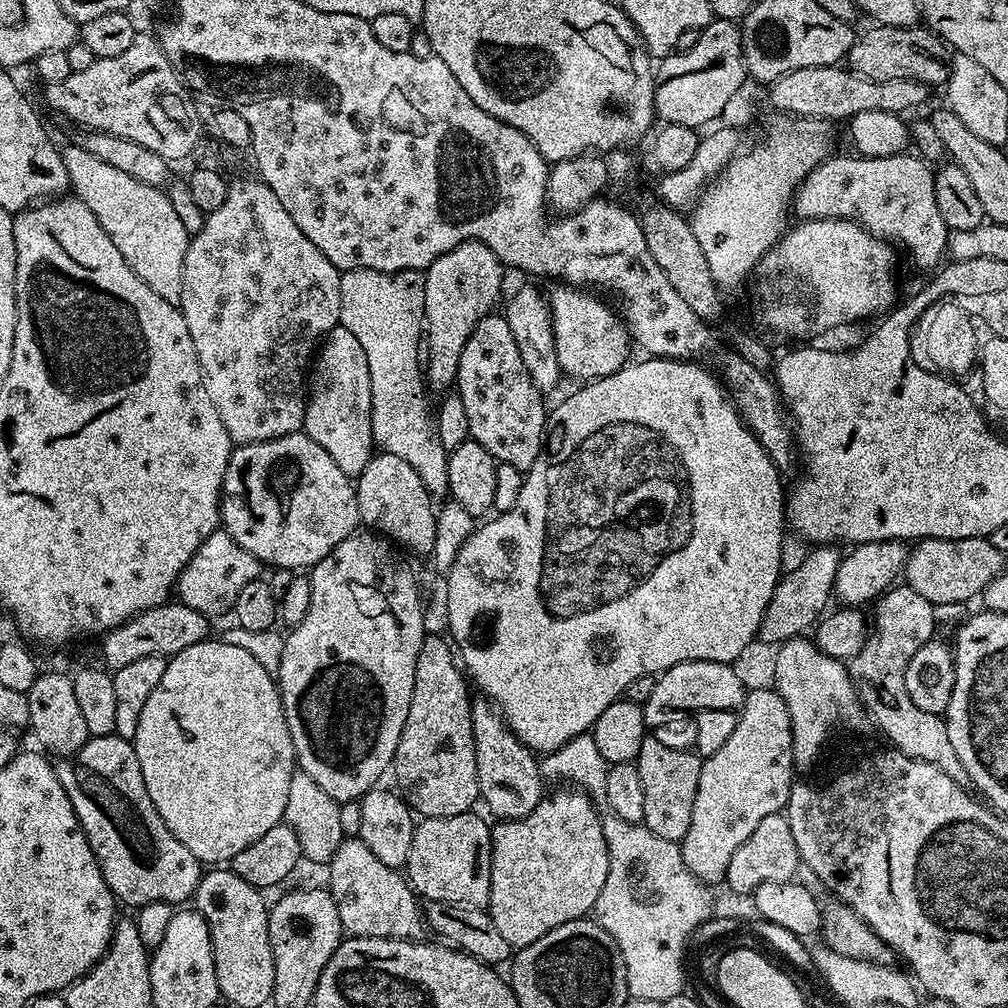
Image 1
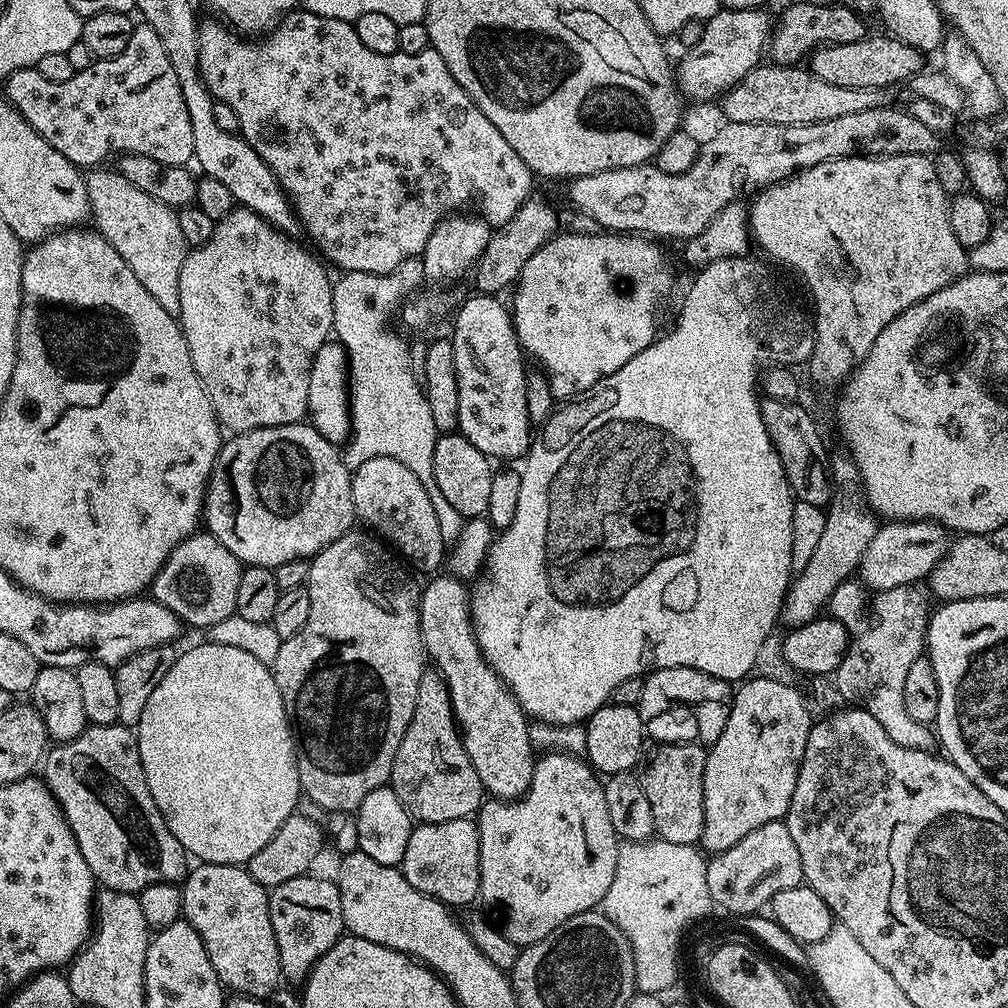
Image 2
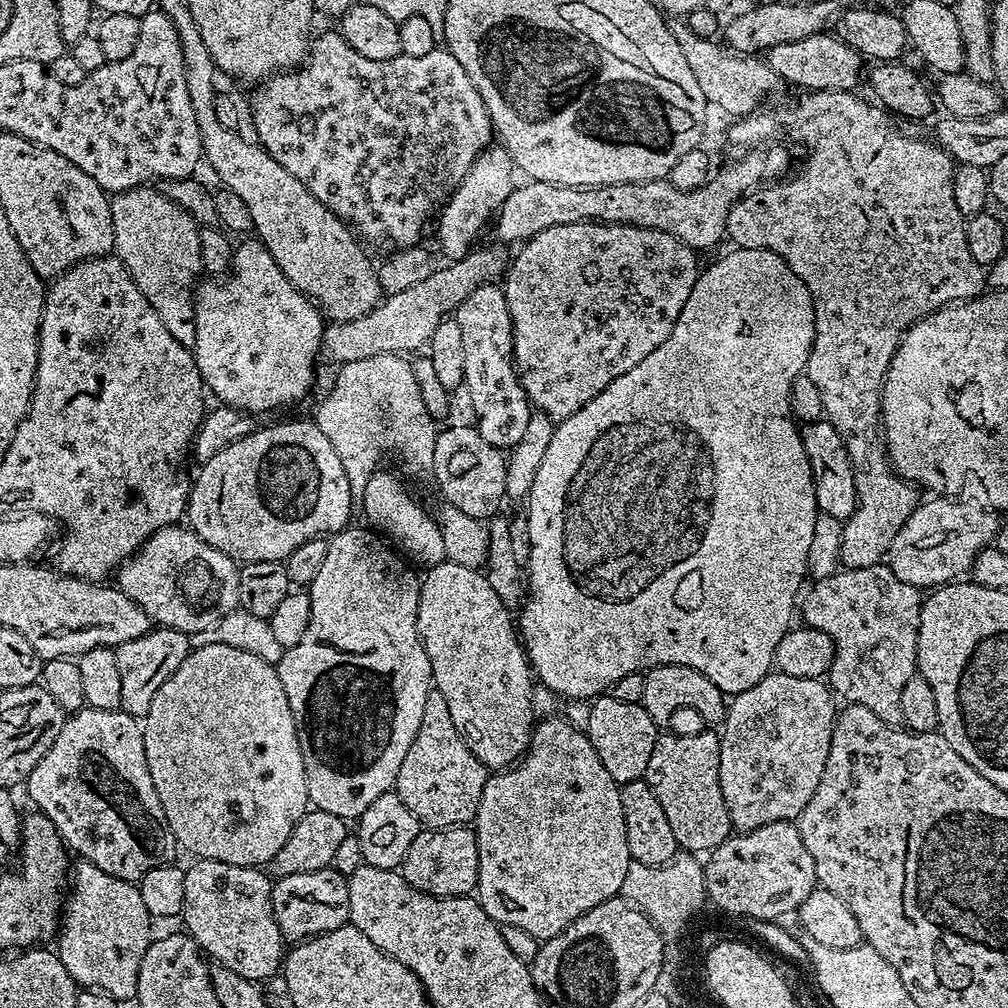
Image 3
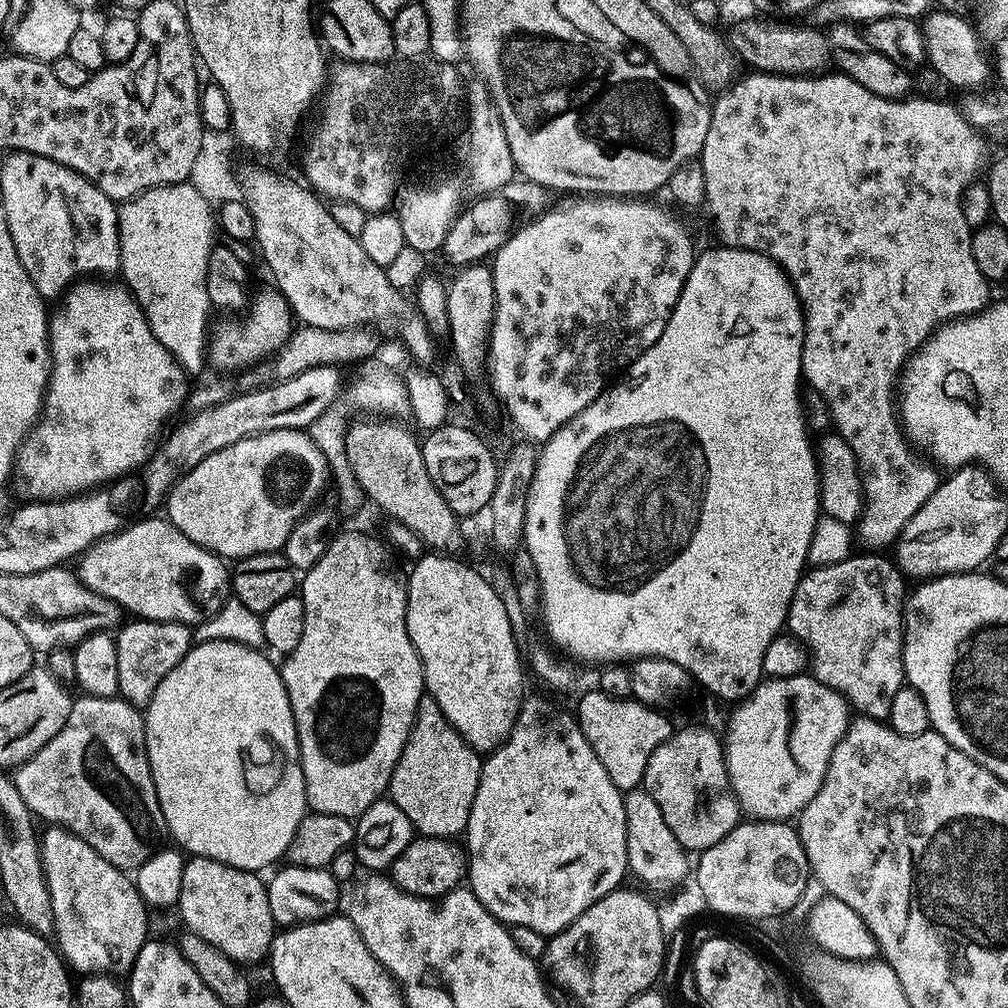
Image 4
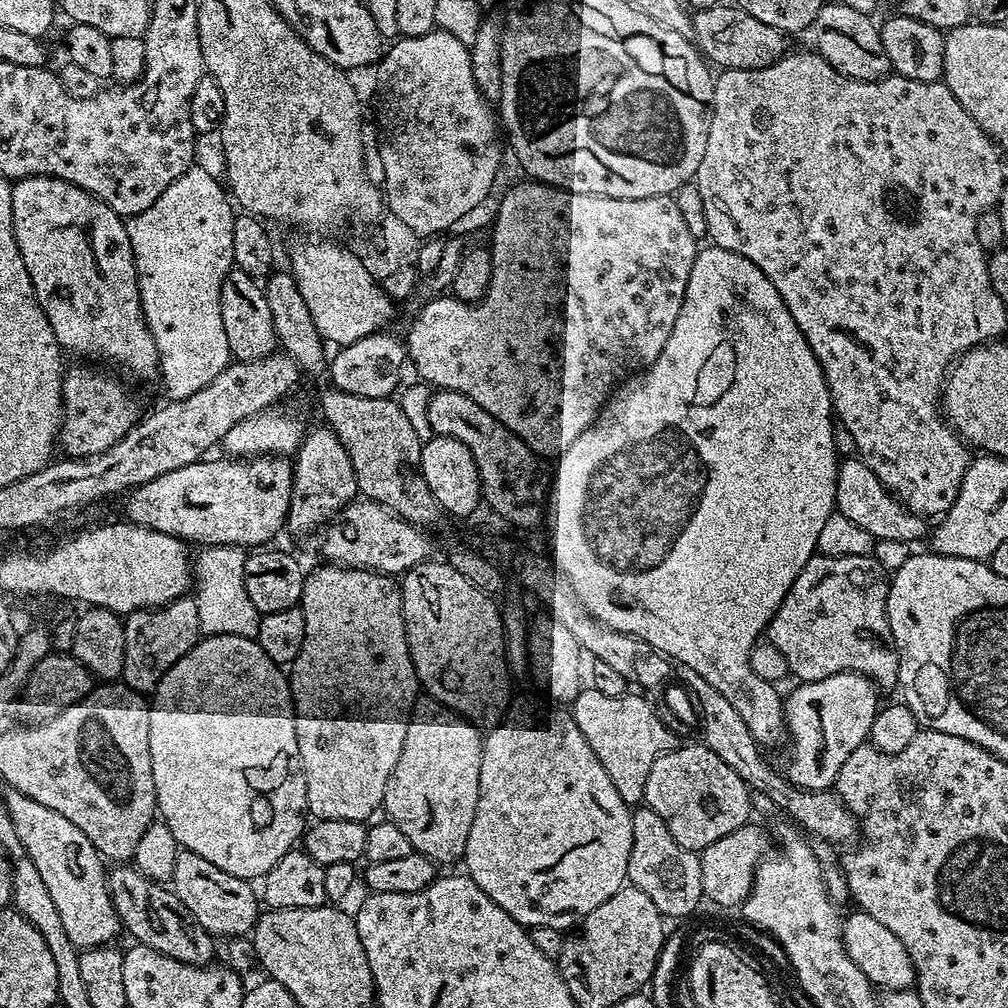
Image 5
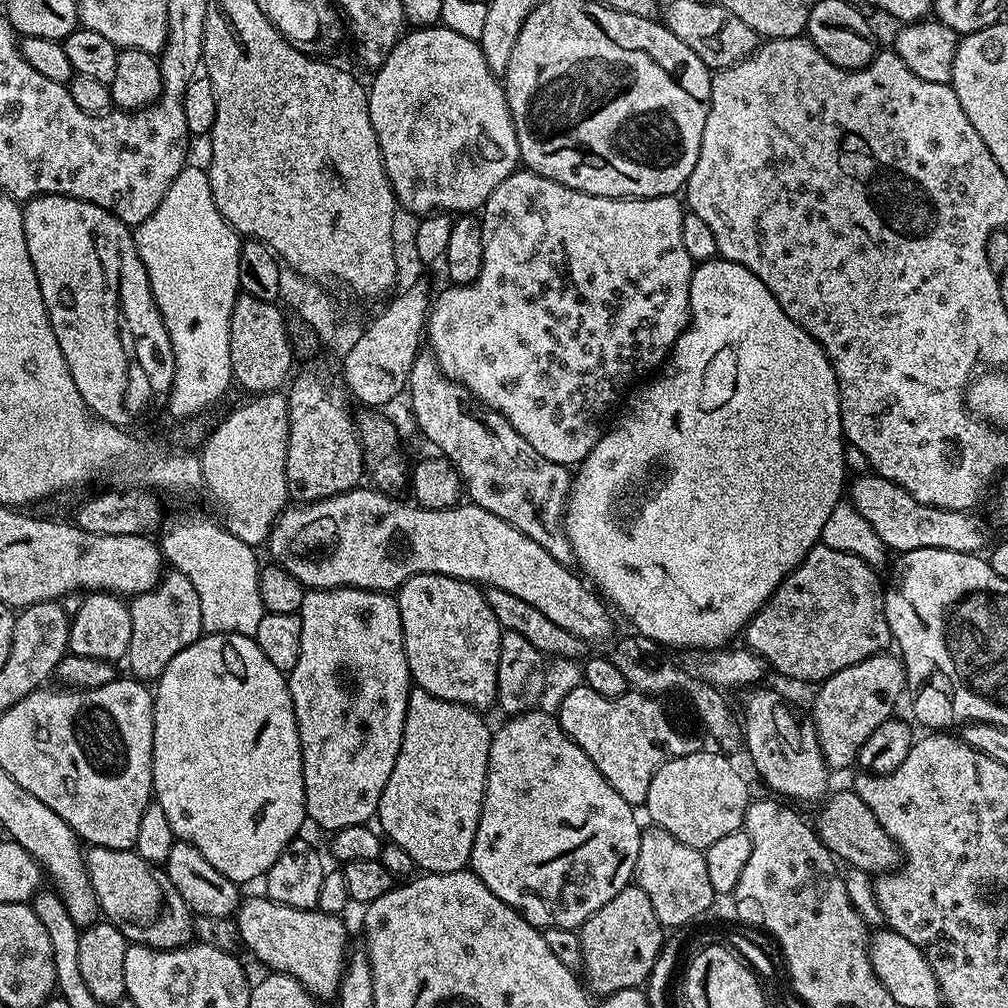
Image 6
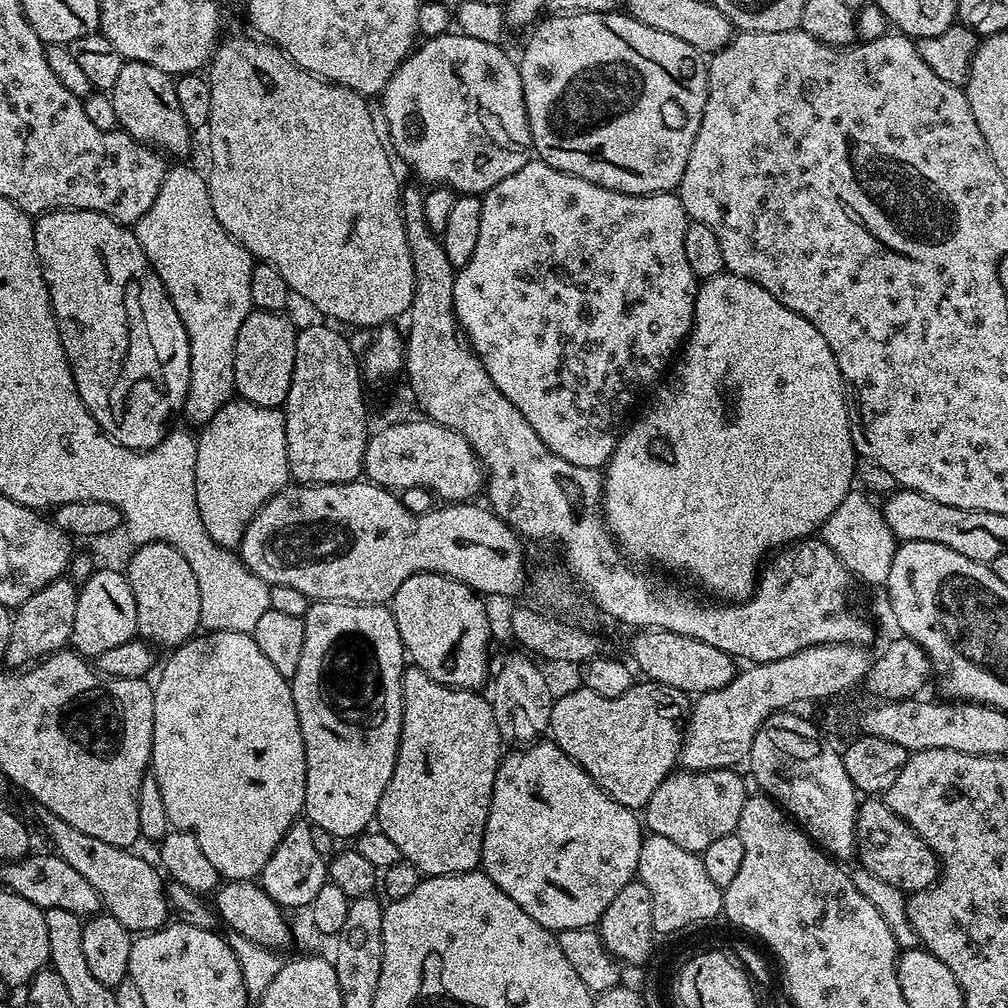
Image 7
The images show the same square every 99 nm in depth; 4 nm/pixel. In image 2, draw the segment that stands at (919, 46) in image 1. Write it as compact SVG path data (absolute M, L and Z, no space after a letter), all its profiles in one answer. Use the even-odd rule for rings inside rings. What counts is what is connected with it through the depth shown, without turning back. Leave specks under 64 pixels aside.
M869 35L867 38L849 44L826 44L811 53L810 70L822 82L834 82L834 86L851 88L879 88L888 90L891 84L900 84L921 71L922 53L914 46L904 44L891 35Z

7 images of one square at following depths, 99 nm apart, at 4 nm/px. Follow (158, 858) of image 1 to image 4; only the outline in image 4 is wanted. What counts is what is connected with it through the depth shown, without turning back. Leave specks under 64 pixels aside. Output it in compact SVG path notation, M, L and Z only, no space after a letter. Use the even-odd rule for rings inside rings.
M81 695L73 699L65 725L41 749L15 769L14 783L22 802L33 817L40 816L52 826L67 828L82 839L106 862L121 870L135 870L150 858L156 839L164 828L164 815L154 790L154 778L146 754L144 717L141 709L116 696Z

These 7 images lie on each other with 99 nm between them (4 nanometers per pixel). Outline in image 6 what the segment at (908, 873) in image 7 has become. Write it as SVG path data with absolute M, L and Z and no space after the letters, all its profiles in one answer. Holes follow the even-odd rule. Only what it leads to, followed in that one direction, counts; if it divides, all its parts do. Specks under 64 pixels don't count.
M854 790L831 793L821 807L818 820L814 822L817 836L841 863L844 861L849 867L856 867L874 876L895 871L900 866L900 848L882 829L873 811L858 798Z

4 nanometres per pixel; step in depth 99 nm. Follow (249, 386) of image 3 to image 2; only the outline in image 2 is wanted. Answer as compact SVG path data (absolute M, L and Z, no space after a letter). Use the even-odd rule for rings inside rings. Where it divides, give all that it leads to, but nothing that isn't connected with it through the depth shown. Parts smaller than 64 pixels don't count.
M238 206L229 216L224 220L217 223L214 234L210 238L210 242L206 242L206 246L201 248L192 248L188 255L185 256L182 262L182 274L180 275L180 282L178 284L178 298L180 299L180 314L179 321L184 330L184 337L186 342L190 346L190 358L194 362L194 370L200 375L200 380L204 384L204 389L208 391L208 397L210 402L214 406L216 411L216 419L220 421L221 425L225 429L229 428L229 433L239 434L242 432L253 432L259 428L277 428L278 426L286 426L287 424L298 424L301 423L307 417L308 414L308 391L310 390L310 370L312 369L312 363L316 357L316 351L320 349L323 344L333 335L332 331L332 286L333 281L328 280L328 272L311 256L310 253L306 252L304 249L299 248L296 244L291 244L288 241L289 237L285 233L281 232L279 228L273 228L271 224L268 224L262 217L258 214L254 214L248 208L243 206Z

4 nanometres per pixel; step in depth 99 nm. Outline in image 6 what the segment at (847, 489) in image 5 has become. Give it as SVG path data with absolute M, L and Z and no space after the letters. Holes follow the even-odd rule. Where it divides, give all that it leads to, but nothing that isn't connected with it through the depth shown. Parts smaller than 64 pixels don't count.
M860 474L853 480L856 481L850 484L850 503L856 507L858 514L862 514L862 518L866 518L866 522L870 522L870 526L874 526L878 538L882 538L893 553L937 548L980 554L993 543L991 526L982 517L972 516L976 514L926 506L884 476Z

